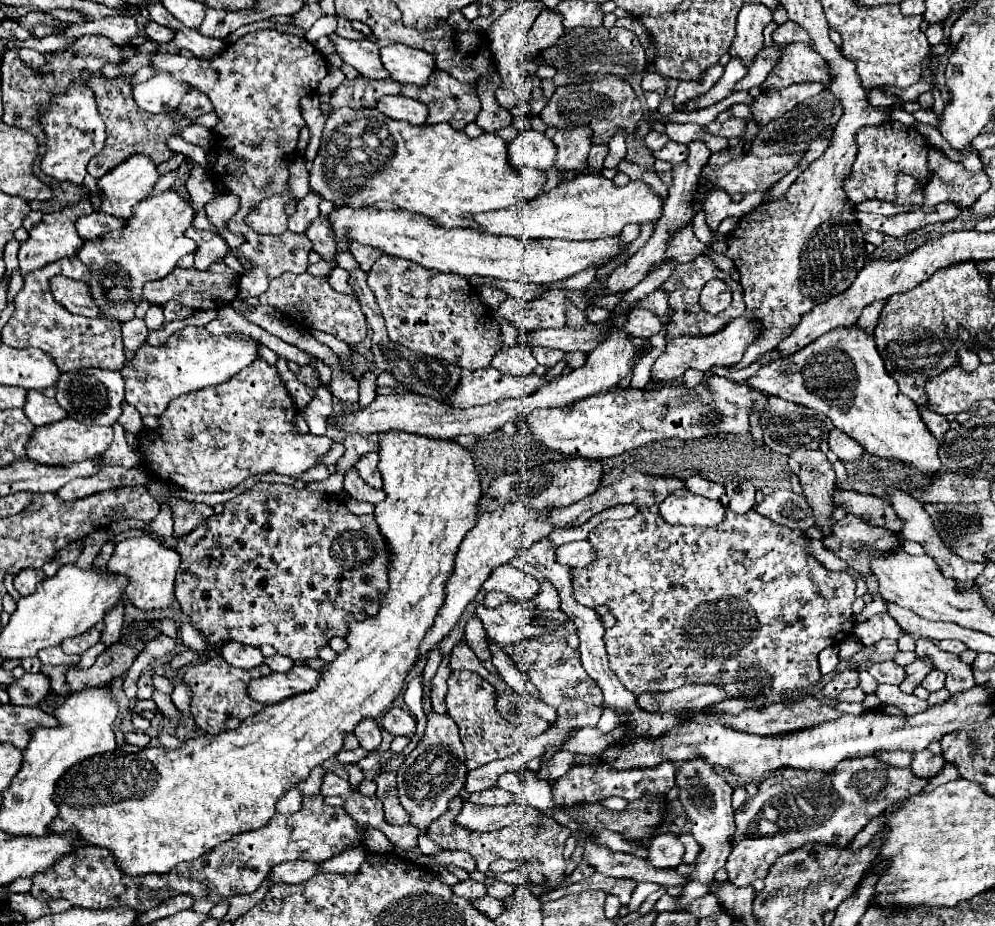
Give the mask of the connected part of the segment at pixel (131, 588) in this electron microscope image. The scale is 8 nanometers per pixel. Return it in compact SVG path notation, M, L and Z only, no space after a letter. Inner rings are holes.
M148 535L128 537L120 541L114 549L114 555L108 561L110 569L114 569L116 573L126 573L130 577L130 585L126 587L126 597L138 609L172 609L176 613L182 613L174 595L174 579L180 569L180 563L182 559L176 553L176 549L164 547L160 541Z

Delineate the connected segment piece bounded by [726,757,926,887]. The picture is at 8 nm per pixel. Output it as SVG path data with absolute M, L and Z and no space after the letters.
M876 757L850 759L836 767L834 771L800 771L800 769L782 769L778 775L764 779L758 785L758 793L748 797L746 803L736 811L736 833L730 841L732 851L726 861L728 881L736 887L750 885L754 879L762 879L768 873L768 867L784 853L804 845L804 843L834 843L850 845L852 839L870 823L870 819L884 813L892 803L904 801L922 791L926 779L910 773L910 769L898 769L882 763Z

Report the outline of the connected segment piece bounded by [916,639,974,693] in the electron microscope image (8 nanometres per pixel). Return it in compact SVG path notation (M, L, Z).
M916 639L916 655L930 657L930 661L934 663L934 669L940 669L946 673L946 689L950 693L960 693L974 685L972 667L962 663L958 655L940 651L932 641Z

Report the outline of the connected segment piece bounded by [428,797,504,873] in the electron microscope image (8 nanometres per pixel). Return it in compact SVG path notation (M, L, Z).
M454 797L448 803L448 809L442 817L438 817L430 829L428 829L428 837L438 843L442 849L462 849L468 851L474 859L476 859L476 867L482 873L488 873L488 865L496 859L504 859L504 855L500 855L498 849L498 831L490 831L490 833L478 833L478 831L470 831L464 829L460 825L456 825L456 813L460 813L462 809L462 797Z

